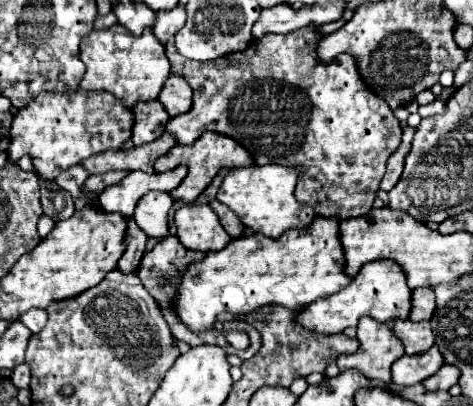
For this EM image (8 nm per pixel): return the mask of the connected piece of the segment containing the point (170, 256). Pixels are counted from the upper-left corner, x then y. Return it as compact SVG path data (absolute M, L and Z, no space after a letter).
M166 236L166 238L158 240L158 244L156 244L150 252L144 254L144 258L142 258L142 262L140 262L140 272L138 272L138 276L140 276L142 284L144 284L144 288L146 288L146 290L152 294L152 298L158 302L158 306L160 306L164 318L168 320L168 326L170 326L170 330L172 330L172 334L174 334L176 340L184 340L184 342L188 342L190 346L214 344L214 346L224 348L228 354L240 354L236 348L232 348L232 346L224 340L222 334L218 334L218 332L214 332L214 330L208 330L208 332L192 332L188 326L184 326L184 324L178 320L178 314L176 314L176 310L174 310L174 300L176 300L176 296L178 296L176 292L178 292L178 288L180 288L182 274L188 270L190 264L194 264L194 262L198 262L198 260L204 260L204 256L206 256L204 252L192 252L192 250L184 248L176 236Z

